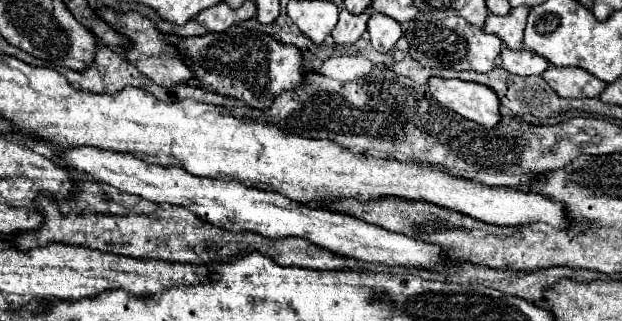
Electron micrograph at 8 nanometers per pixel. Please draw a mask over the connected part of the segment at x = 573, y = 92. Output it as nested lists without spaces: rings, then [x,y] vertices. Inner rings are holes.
[[[549,67],[543,73],[543,79],[557,95],[567,99],[597,97],[605,89],[605,83],[601,79],[581,67]]]

